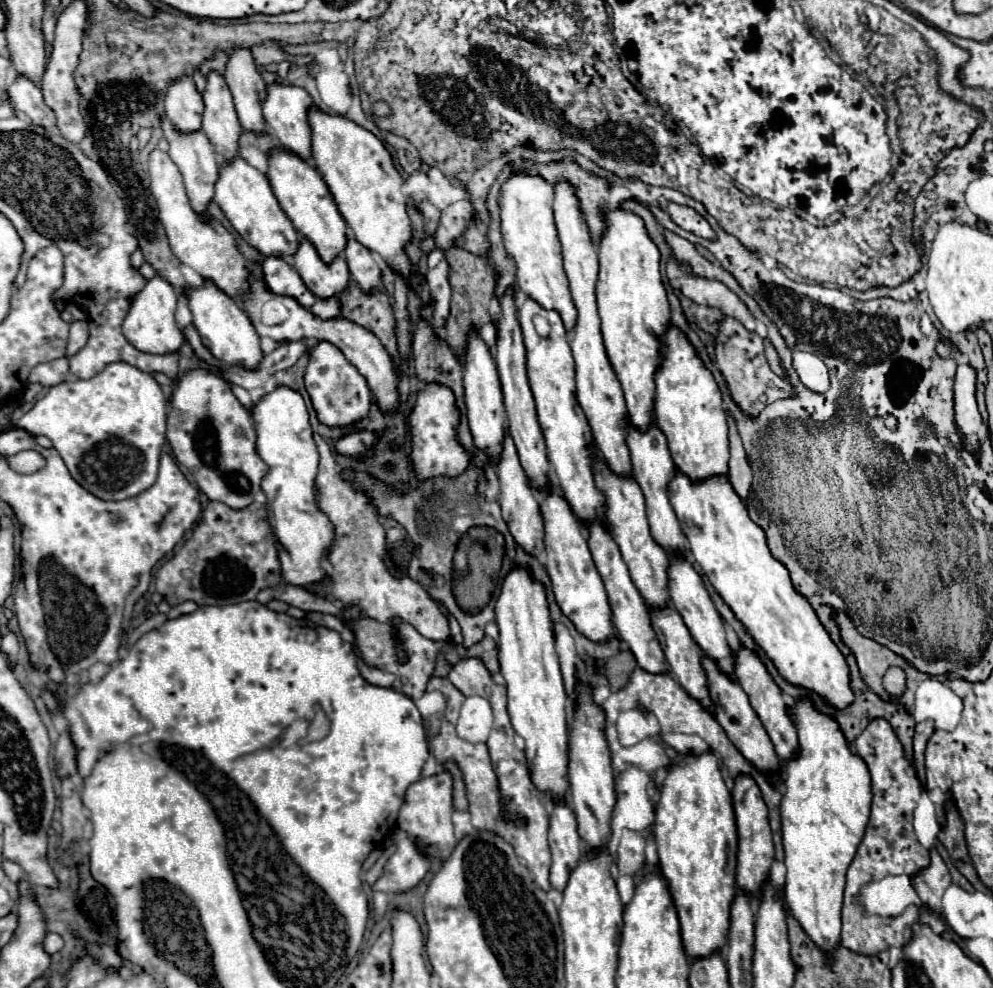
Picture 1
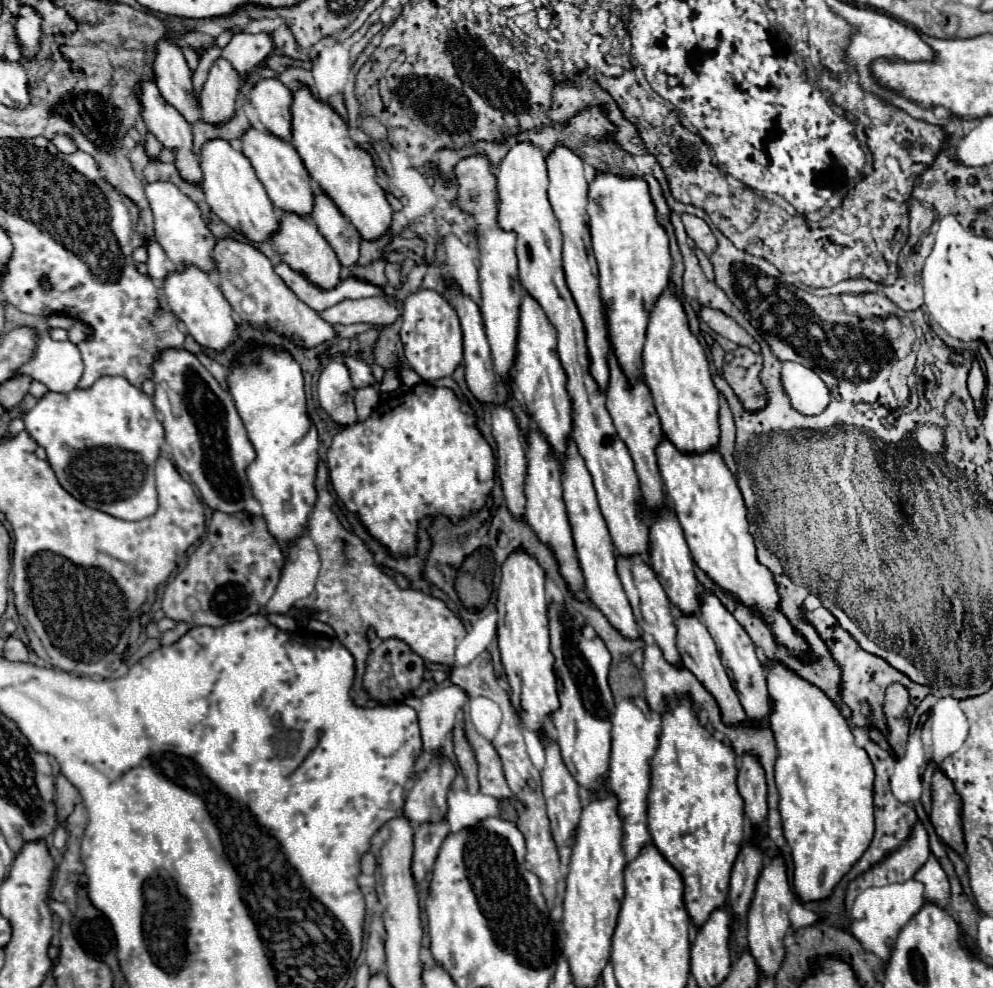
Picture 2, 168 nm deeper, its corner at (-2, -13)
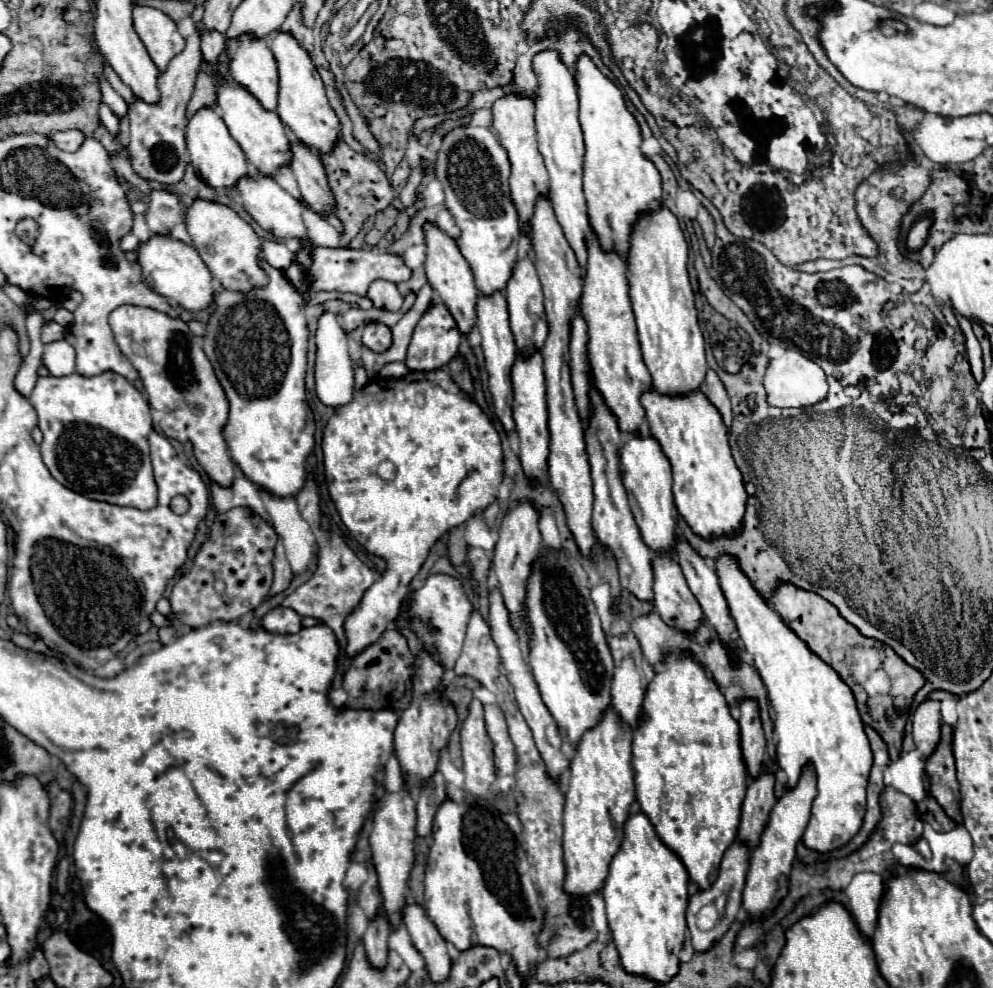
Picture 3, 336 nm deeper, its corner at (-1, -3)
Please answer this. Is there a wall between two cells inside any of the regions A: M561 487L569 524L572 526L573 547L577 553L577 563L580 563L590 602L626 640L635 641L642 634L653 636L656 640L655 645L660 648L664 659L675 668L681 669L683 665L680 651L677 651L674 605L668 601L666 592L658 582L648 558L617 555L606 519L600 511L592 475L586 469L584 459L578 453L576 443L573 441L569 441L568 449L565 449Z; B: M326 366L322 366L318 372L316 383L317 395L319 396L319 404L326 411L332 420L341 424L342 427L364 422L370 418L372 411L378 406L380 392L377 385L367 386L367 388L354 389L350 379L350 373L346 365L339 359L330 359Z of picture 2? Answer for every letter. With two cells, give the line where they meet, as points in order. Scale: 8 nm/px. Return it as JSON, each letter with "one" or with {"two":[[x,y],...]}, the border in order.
{"A":{"two":[[617,555],[617,574],[628,603],[631,606],[632,615],[642,633]]},"B":{"two":[[355,389],[352,400],[357,420]]}}

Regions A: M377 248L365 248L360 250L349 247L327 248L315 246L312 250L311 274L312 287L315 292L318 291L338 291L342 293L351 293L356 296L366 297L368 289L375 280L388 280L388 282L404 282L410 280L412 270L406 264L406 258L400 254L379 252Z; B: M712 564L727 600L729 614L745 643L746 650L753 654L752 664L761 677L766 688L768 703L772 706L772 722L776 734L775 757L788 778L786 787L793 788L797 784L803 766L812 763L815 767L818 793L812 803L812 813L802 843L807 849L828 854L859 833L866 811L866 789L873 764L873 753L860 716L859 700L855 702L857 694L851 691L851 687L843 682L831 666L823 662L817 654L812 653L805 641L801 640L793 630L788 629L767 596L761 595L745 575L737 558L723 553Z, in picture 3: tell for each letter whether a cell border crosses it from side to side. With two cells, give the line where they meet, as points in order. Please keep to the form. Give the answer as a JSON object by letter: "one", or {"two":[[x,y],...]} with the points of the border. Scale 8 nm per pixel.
{"A":"one","B":"one"}

